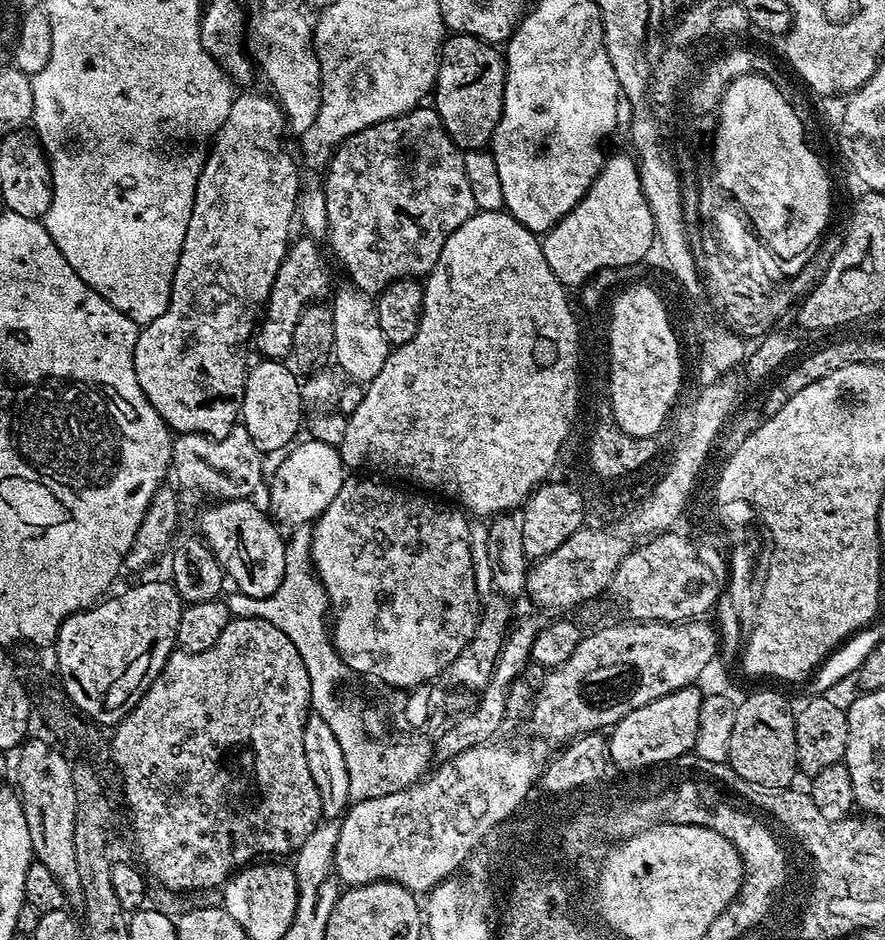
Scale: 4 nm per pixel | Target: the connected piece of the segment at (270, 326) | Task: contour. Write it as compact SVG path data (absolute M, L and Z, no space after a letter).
M309 238L291 241L282 266L274 278L274 286L270 290L268 303L263 309L262 319L254 336L254 345L256 344L261 357L283 361L292 351L294 326L302 310L310 304L323 301L329 295L328 268L324 265L324 256L320 253L320 248L321 245L317 241Z

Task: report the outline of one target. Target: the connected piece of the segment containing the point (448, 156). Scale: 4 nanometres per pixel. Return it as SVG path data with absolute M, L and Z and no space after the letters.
M432 106L414 108L346 137L326 165L324 190L332 252L348 271L347 279L367 294L379 294L393 280L427 277L449 234L478 211L470 182L466 182L464 152L456 147Z

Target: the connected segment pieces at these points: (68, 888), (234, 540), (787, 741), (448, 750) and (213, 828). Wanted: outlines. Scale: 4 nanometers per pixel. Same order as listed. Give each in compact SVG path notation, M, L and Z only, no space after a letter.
M27 739L18 750L18 785L20 801L23 803L23 814L26 815L26 826L30 830L30 842L35 863L46 866L50 874L62 886L65 897L80 898L83 894L79 882L77 859L74 852L74 820L76 819L76 797L72 781L71 761L67 761L56 749L42 740Z
M251 499L247 500L221 500L207 505L208 508L200 516L199 535L212 548L213 554L218 558L218 562L223 566L227 579L237 584L235 586L242 595L250 598L264 599L273 596L282 586L282 578L286 574L286 540L278 527L276 520L262 507L252 504Z
M752 692L736 705L727 764L748 786L760 790L787 789L798 776L795 744L795 719L776 692Z
M533 613L518 619L517 622L515 619L507 631L493 668L493 674L491 674L487 686L479 693L473 708L459 715L453 723L440 732L442 734L432 748L433 759L437 763L449 761L450 758L456 757L464 750L472 749L476 745L489 743L495 737L493 735L499 730L501 724L505 723L506 696L509 686L515 679L523 675L525 664L531 659L534 638L537 637L539 630L544 628L546 623L545 617L542 618L538 616L539 613Z
M242 617L234 618L226 626L226 630L222 630L222 635L218 637L218 642L214 642L214 646L210 646L210 650L202 650L201 652L185 652L183 650L174 650L170 654L170 658L166 662L166 666L158 674L158 678L154 678L152 685L142 694L140 701L131 708L120 723L115 725L112 736L112 760L116 763L116 768L120 771L120 780L124 783L124 804L128 807L128 820L132 823L132 840L136 843L136 852L140 855L139 863L142 865L143 871L147 873L159 887L171 889L177 894L187 894L190 892L202 890L204 887L223 886L236 875L242 868L249 867L257 858L284 858L287 854L295 853L297 848L302 846L302 842L306 842L306 838L310 838L310 834L314 834L314 830L320 827L322 817L322 802L318 798L318 788L314 786L314 778L310 778L310 766L306 766L306 749L302 747L302 730L306 726L306 718L310 715L310 705L312 703L312 695L310 694L310 678L306 674L306 666L302 666L302 654L298 654L294 642L290 642L290 638L286 638L286 634L282 634L282 630L278 630L278 626L272 625L262 618Z

